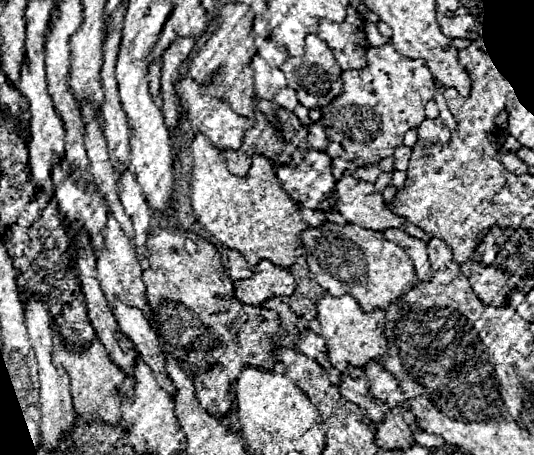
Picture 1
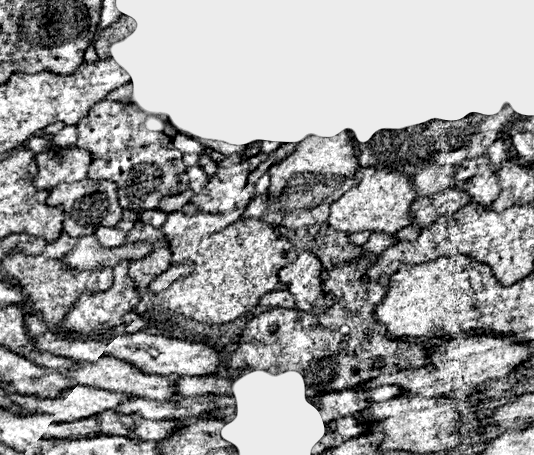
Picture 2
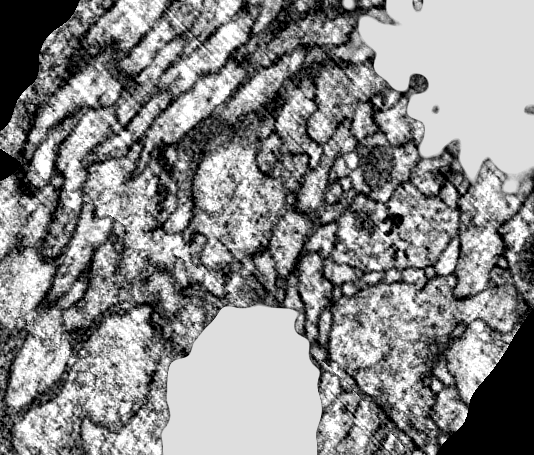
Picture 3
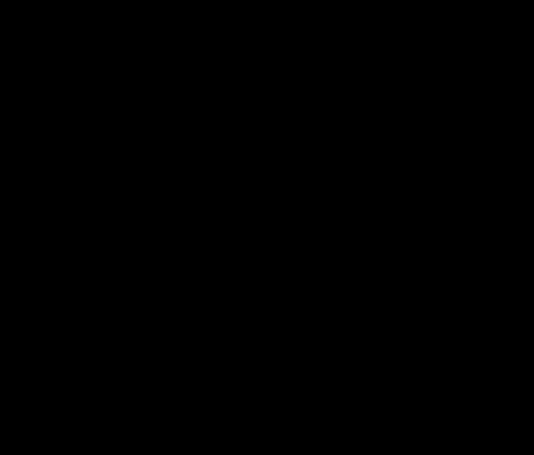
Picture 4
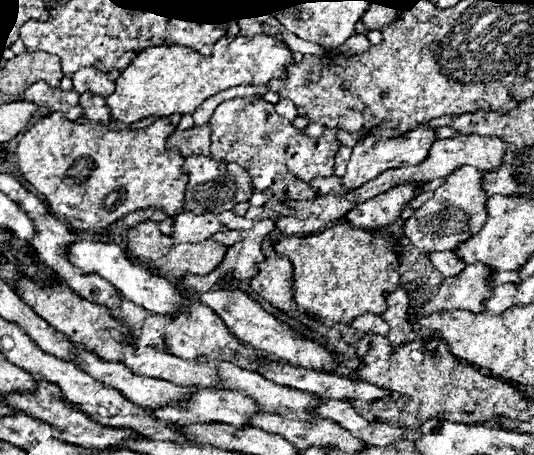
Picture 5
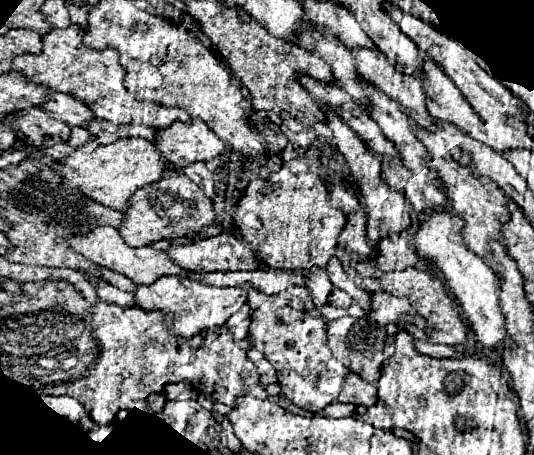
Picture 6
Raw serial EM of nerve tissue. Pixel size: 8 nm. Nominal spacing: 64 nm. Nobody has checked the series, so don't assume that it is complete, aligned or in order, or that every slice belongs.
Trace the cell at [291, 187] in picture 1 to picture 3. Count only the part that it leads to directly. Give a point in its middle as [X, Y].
[286, 241]

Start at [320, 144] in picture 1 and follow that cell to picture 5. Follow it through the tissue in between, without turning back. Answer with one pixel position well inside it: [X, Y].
[297, 190]

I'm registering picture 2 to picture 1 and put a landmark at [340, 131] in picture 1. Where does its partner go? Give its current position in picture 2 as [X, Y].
[146, 196]

